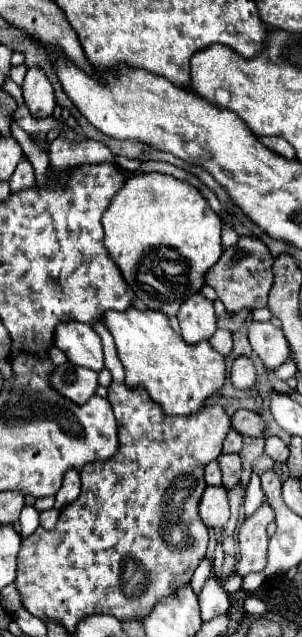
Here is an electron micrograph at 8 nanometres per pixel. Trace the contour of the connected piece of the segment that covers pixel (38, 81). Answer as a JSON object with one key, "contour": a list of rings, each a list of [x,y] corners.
{"contour":[[[33,67],[27,71],[21,89],[23,89],[25,105],[29,107],[33,117],[43,119],[43,117],[49,117],[53,113],[55,89],[41,67]]]}

